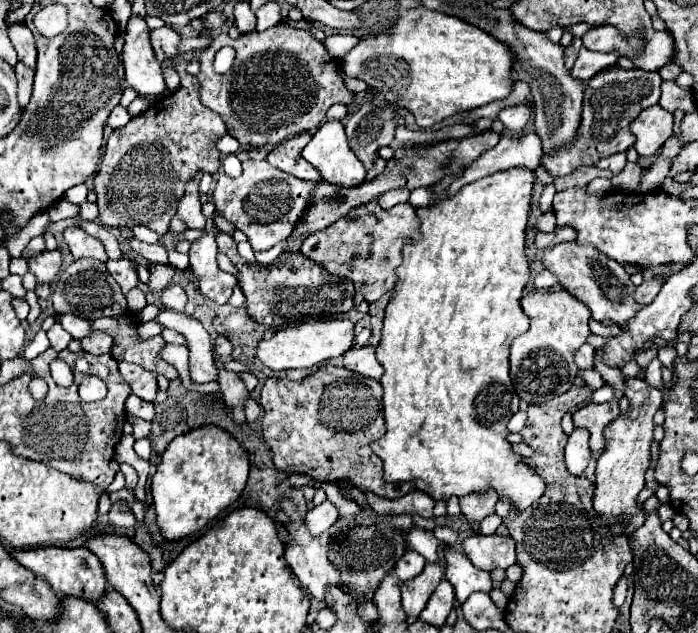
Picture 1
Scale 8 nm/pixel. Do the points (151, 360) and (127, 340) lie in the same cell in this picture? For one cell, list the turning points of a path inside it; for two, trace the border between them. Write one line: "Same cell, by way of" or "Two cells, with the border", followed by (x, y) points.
Same cell, by way of (139, 348)

